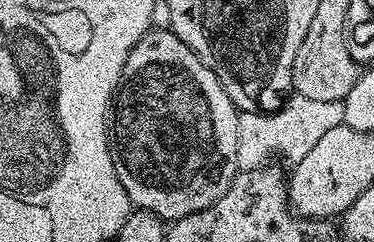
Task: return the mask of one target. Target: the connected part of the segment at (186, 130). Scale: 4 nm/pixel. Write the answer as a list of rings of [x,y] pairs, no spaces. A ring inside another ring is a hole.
[[[149,30],[131,49],[131,53],[123,65],[121,80],[118,81],[116,92],[111,100],[111,122],[108,124],[111,161],[115,165],[115,173],[127,193],[130,204],[142,211],[155,213],[160,219],[176,221],[191,213],[199,213],[210,207],[215,201],[219,201],[219,197],[223,197],[223,193],[227,193],[227,189],[233,183],[233,178],[239,173],[236,163],[237,114],[237,108],[233,106],[231,97],[227,97],[227,93],[221,82],[215,77],[215,73],[211,73],[211,69],[207,69],[207,65],[203,65],[203,61],[198,55],[173,30]]]

